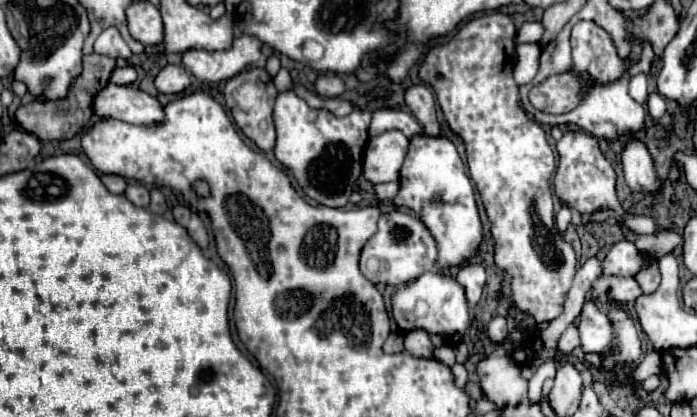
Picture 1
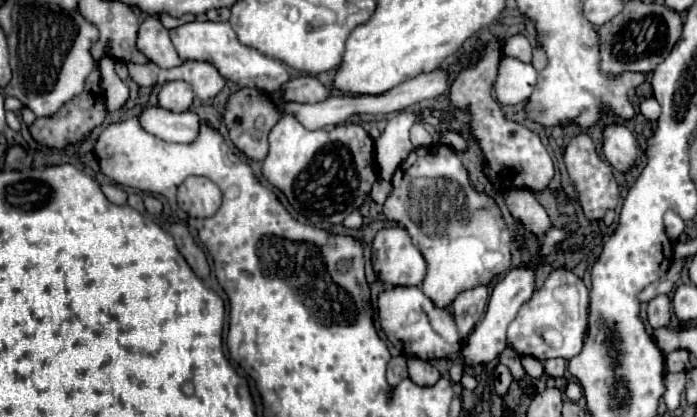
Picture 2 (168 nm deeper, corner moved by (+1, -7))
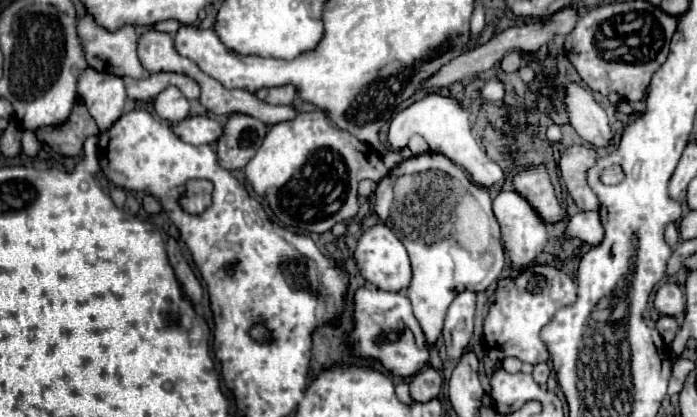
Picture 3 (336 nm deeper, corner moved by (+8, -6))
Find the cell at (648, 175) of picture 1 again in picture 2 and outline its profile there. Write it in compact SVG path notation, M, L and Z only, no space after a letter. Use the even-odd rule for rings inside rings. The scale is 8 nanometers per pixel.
M607 124L603 128L603 154L613 168L627 172L637 158L637 140L623 124Z

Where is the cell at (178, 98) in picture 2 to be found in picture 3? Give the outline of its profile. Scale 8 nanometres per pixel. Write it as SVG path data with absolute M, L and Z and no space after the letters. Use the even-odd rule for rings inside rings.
M166 87L156 99L154 99L154 109L156 113L168 121L168 123L178 123L188 117L188 99L182 95L178 87Z

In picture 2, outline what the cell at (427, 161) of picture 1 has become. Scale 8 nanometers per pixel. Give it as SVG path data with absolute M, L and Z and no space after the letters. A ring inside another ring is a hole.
M433 144L427 148L413 150L401 164L401 168L393 174L391 184L393 190L383 204L383 214L387 216L387 220L405 226L411 234L413 244L423 254L427 262L427 276L423 280L421 290L437 308L449 308L461 292L471 290L479 284L487 286L495 276L503 274L511 266L511 234L505 226L501 210L491 196L479 194L469 184L467 168L463 166L461 158L455 154L453 148L445 144ZM483 208L489 210L491 218L481 216L479 238L479 230L475 232L477 224L471 224L471 220L475 212Z

